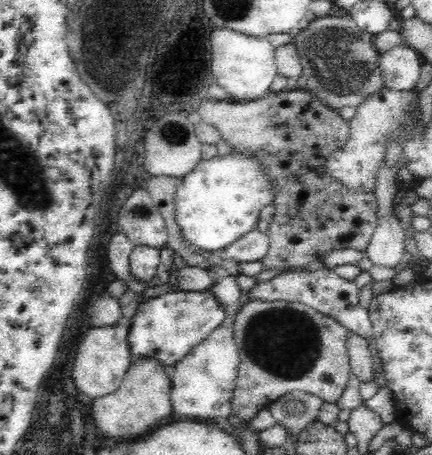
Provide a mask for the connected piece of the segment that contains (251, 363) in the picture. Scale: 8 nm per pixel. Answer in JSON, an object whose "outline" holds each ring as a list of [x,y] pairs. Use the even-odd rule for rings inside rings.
{"outline":[[[248,300],[236,314],[234,340],[238,345],[239,367],[236,388],[231,398],[231,415],[249,422],[261,409],[290,391],[303,391],[336,403],[348,382],[350,361],[346,339],[348,330],[328,315],[304,303],[288,301]]]}

